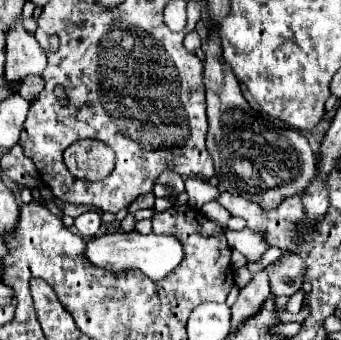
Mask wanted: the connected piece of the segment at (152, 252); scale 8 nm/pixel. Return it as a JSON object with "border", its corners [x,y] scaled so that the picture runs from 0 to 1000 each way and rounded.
{"border":[[[340,682],[340,688],[305,688],[282,694],[252,712],[246,735],[252,765],[270,782],[305,788],[317,800],[352,800],[352,794],[416,794],[446,824],[475,824],[493,812],[540,759],[540,729],[522,700],[510,694],[463,694],[463,688],[411,688],[411,682]]]}

